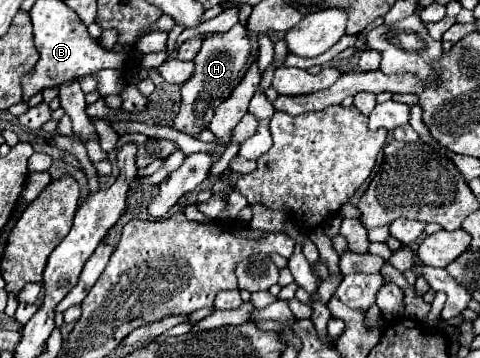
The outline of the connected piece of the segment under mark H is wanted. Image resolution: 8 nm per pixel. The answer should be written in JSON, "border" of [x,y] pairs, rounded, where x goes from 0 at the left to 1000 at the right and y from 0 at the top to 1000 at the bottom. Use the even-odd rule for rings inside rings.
{"border":[[[502,64],[485,70],[473,92],[444,92],[423,115],[419,142],[402,165],[406,204],[398,209],[398,221],[390,221],[377,237],[377,304],[365,327],[369,366],[381,366],[406,383],[415,366],[423,366],[435,349],[444,327],[444,304],[435,299],[452,288],[460,271],[469,271],[477,243],[490,243],[502,226],[506,215],[502,204],[510,198],[519,154],[523,154],[523,115],[519,115],[515,81]]]}

